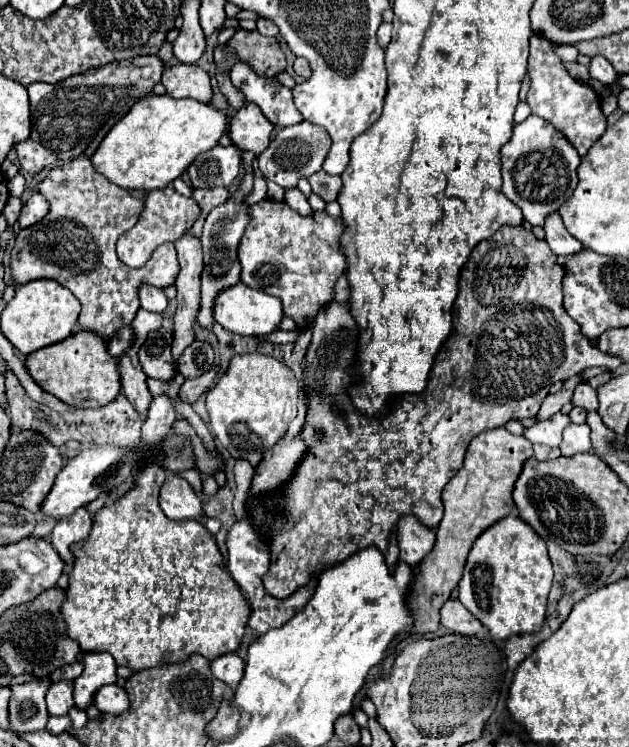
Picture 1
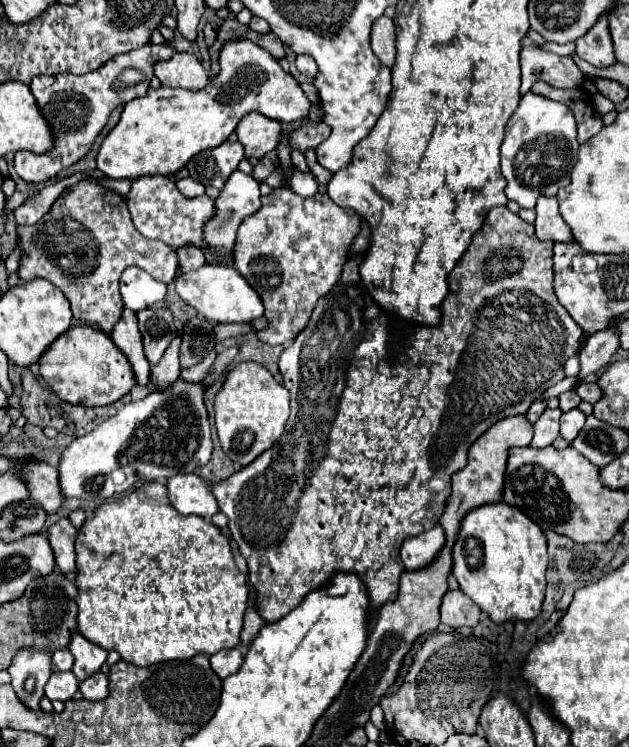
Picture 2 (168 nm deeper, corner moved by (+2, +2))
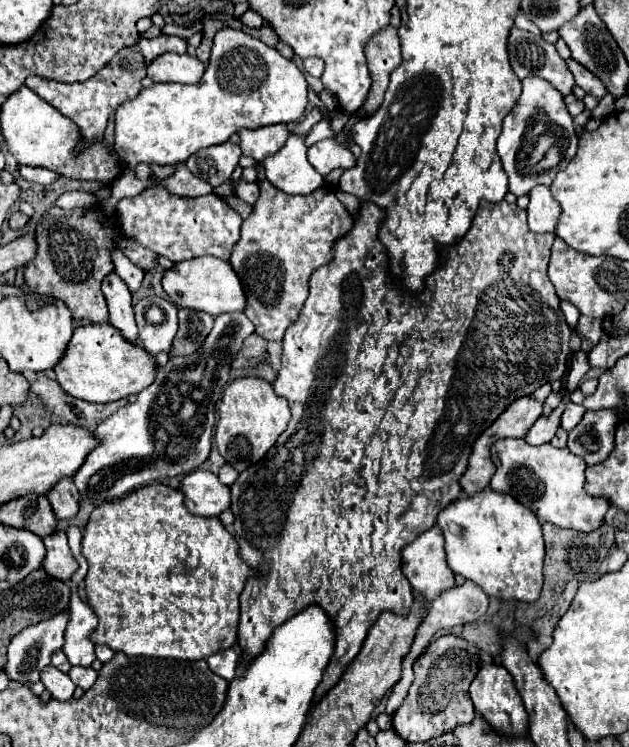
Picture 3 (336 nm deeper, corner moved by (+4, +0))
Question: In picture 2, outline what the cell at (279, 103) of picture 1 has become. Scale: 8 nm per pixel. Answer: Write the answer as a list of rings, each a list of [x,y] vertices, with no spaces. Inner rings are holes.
[[[229,40],[229,44],[221,48],[219,64],[221,64],[219,74],[203,90],[193,92],[193,90],[175,90],[161,86],[157,90],[149,88],[145,96],[127,102],[117,126],[105,136],[101,144],[97,156],[97,168],[109,178],[139,178],[147,174],[169,176],[179,172],[197,152],[223,144],[229,138],[229,134],[237,128],[239,120],[249,112],[259,112],[283,124],[307,118],[311,102],[301,90],[299,82],[289,72],[285,72],[279,66],[279,62],[261,46],[253,44],[251,40]]]

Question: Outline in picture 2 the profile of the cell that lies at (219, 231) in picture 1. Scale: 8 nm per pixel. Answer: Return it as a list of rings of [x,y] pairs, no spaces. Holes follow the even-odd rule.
[[[235,170],[229,180],[225,182],[225,188],[221,190],[221,196],[215,200],[217,214],[213,220],[207,222],[205,228],[205,240],[209,246],[213,246],[219,252],[219,264],[229,266],[233,260],[233,244],[235,244],[235,234],[241,224],[241,220],[249,214],[255,214],[261,208],[261,192],[259,192],[259,182],[253,180],[253,176],[243,174],[241,170]]]

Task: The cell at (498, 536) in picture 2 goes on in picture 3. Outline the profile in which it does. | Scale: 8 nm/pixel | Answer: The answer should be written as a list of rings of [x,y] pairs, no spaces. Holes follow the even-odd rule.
[[[483,490],[479,494],[473,494],[449,504],[439,514],[437,524],[441,526],[445,536],[447,564],[453,570],[453,574],[459,574],[465,580],[475,582],[477,586],[481,586],[481,590],[485,590],[487,596],[493,596],[497,600],[519,600],[519,602],[539,600],[541,588],[543,588],[545,543],[537,516],[531,510],[525,510],[521,502],[517,502],[509,494]]]

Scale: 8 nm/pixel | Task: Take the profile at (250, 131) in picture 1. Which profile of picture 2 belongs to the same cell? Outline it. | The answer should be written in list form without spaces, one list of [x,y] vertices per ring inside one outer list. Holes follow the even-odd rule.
[[[259,112],[247,114],[235,132],[245,148],[247,158],[263,158],[281,142],[281,124]]]

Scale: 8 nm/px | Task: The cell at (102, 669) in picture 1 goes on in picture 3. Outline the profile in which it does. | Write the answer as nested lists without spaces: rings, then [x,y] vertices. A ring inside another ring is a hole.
[[[73,592],[69,610],[71,610],[71,618],[65,630],[63,652],[73,666],[91,666],[95,662],[95,646],[89,640],[89,634],[97,626],[97,616],[77,596],[77,592]]]

